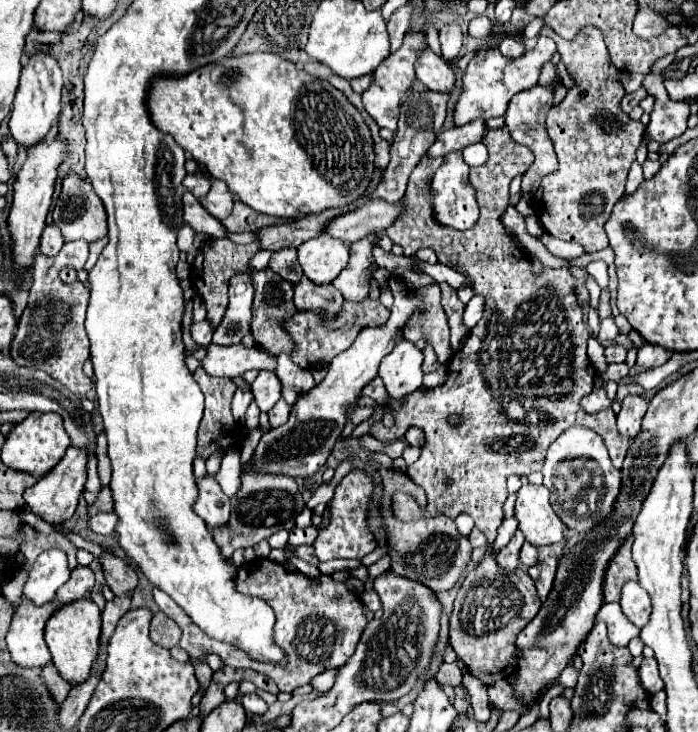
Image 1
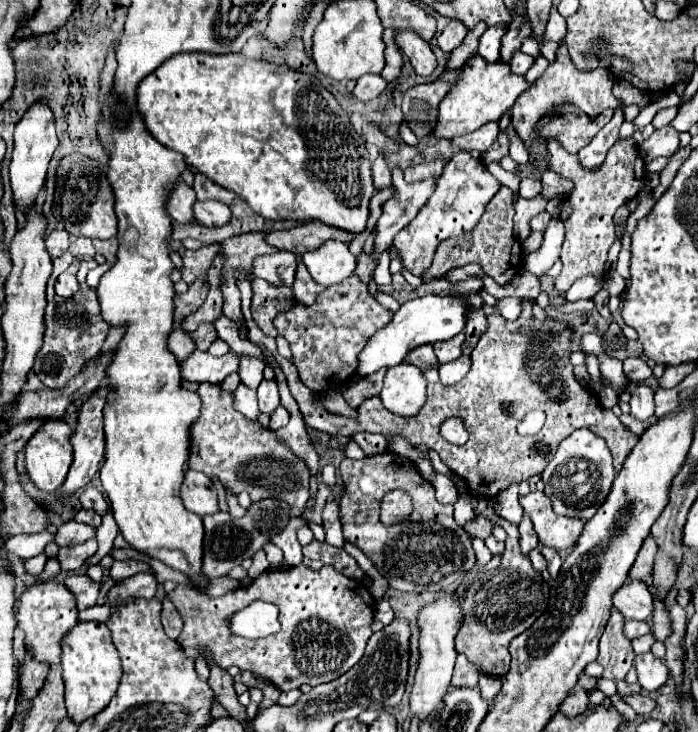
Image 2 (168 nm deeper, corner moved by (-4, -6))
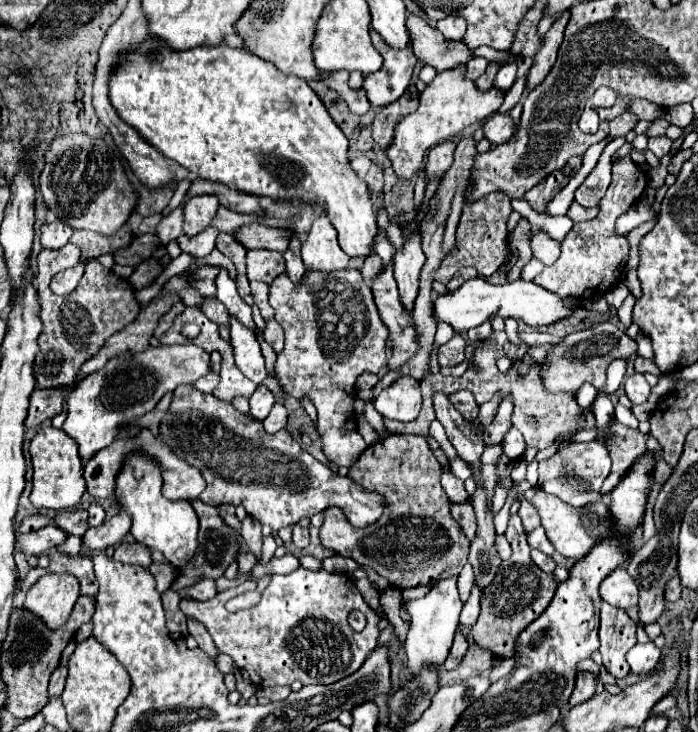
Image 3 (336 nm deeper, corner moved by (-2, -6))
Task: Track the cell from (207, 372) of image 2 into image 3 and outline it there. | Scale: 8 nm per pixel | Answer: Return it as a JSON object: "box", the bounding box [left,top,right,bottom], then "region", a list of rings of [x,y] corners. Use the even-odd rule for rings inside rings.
{"box":[63,344,211,464],"region":[[[183,344],[183,346],[157,346],[157,348],[147,348],[143,352],[123,352],[119,356],[115,356],[113,360],[109,360],[101,370],[97,370],[95,374],[89,374],[87,378],[83,378],[77,388],[67,396],[67,420],[63,424],[63,430],[79,444],[79,456],[81,462],[87,464],[87,460],[91,460],[91,456],[95,456],[95,452],[107,448],[113,438],[117,436],[119,428],[125,424],[131,424],[133,420],[139,420],[145,412],[153,410],[157,406],[157,402],[167,394],[173,392],[179,384],[195,384],[199,378],[203,378],[207,372],[211,372],[211,358],[209,354],[193,344]]]}

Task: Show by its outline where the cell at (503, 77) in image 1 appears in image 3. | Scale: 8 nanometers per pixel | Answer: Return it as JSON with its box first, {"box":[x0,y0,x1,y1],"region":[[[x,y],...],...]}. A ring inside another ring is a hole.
{"box":[387,68,506,178],"region":[[[453,68],[451,72],[439,72],[437,78],[427,84],[423,94],[419,96],[419,108],[401,118],[395,128],[393,144],[387,148],[387,156],[393,164],[393,170],[399,178],[413,178],[423,164],[423,156],[429,148],[441,144],[443,140],[451,140],[459,136],[465,128],[483,122],[487,116],[495,114],[503,104],[506,92],[496,88],[480,91],[475,82],[465,78],[463,68]]]}

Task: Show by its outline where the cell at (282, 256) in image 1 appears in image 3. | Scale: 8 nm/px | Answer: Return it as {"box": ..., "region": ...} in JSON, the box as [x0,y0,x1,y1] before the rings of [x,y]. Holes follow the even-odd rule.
{"box":[247,250,285,284],"region":[[[247,250],[247,278],[271,284],[285,272],[283,254],[271,250]]]}

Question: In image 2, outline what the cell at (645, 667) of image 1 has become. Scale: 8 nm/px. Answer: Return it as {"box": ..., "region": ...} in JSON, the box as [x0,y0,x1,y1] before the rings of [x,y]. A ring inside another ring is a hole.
{"box":[635,652,669,692],"region":[[[651,652],[635,656],[635,670],[639,676],[641,688],[647,692],[655,692],[669,678],[669,670],[667,670],[665,662],[661,658],[655,658]]]}

